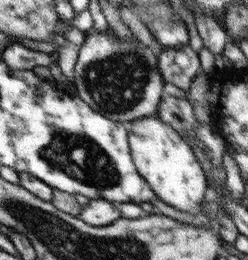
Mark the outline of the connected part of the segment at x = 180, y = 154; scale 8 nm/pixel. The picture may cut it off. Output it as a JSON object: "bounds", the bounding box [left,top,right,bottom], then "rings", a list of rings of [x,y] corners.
{"bounds":[127,114,206,214],"rings":[[[156,114],[142,116],[130,123],[131,128],[127,141],[136,172],[147,181],[148,186],[160,202],[164,202],[166,206],[170,206],[174,210],[191,214],[192,208],[198,206],[204,198],[206,182],[204,182],[204,174],[200,170],[200,164],[196,162],[186,141],[168,124],[162,124]]]}

